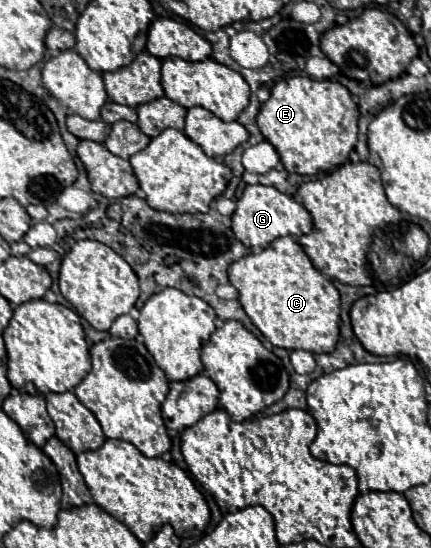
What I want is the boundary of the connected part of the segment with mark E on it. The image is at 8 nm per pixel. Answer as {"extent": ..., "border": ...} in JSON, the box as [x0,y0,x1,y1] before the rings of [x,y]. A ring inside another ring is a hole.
{"extent":[256,76,358,174],"border":[[[296,76],[280,80],[262,104],[256,124],[266,142],[274,146],[284,168],[296,174],[318,174],[334,170],[348,160],[358,134],[358,106],[348,88],[332,80]]]}

